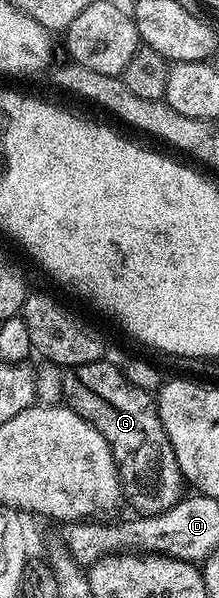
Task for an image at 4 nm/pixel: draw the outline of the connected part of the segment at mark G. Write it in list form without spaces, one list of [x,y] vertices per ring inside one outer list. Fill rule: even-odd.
[[[107,359],[95,360],[92,364],[83,364],[77,368],[69,368],[63,373],[64,391],[63,399],[67,407],[73,408],[86,422],[99,430],[102,438],[106,440],[112,458],[116,463],[116,473],[120,476],[120,490],[123,499],[133,508],[133,513],[142,516],[162,514],[173,508],[185,495],[186,481],[178,466],[178,458],[170,446],[170,438],[162,426],[160,409],[156,407],[153,393],[138,390],[124,377],[123,371],[112,364],[107,364]]]

